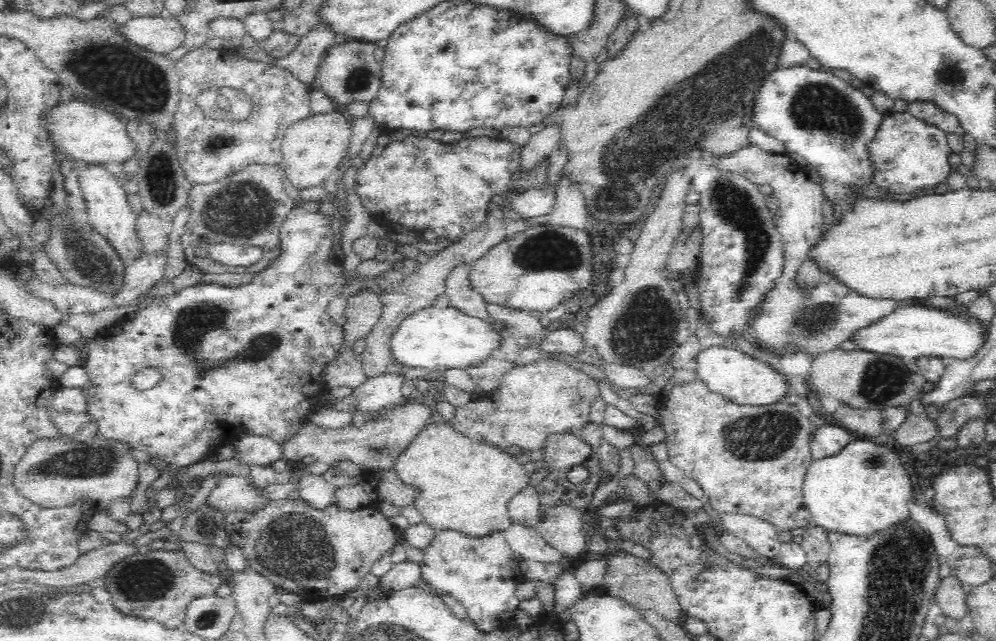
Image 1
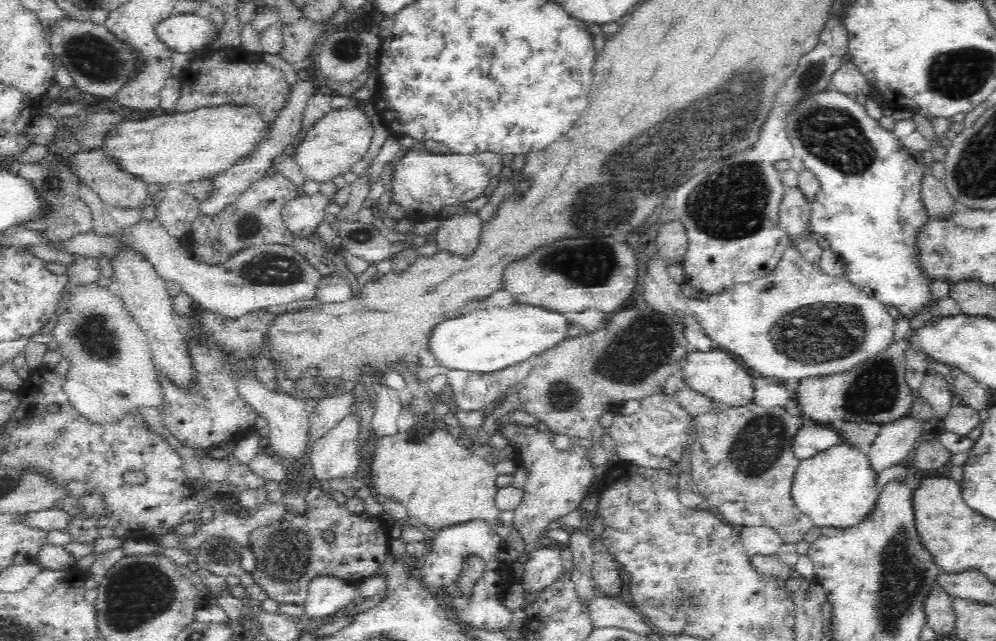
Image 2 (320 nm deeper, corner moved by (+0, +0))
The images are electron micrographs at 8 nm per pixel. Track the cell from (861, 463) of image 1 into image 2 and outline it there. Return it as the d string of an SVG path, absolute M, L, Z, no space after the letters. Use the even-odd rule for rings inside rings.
M839 444L800 461L791 495L795 506L812 520L813 527L852 528L877 510L878 476L868 455L858 448Z

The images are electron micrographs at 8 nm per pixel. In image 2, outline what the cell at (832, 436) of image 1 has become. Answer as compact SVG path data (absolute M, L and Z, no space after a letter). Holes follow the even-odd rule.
M815 423L803 425L794 436L792 450L801 461L808 460L819 452L840 444L842 439L841 433L836 432L831 426L822 428L822 426L816 426Z

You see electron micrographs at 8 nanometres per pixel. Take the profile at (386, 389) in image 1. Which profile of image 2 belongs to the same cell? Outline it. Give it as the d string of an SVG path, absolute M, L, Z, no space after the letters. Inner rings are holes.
M348 413L339 420L324 436L311 442L308 452L308 469L310 481L318 483L322 480L354 478L360 466L360 414Z

